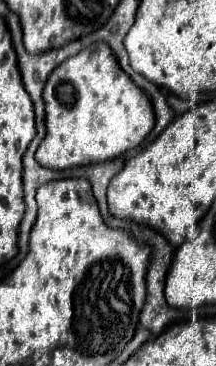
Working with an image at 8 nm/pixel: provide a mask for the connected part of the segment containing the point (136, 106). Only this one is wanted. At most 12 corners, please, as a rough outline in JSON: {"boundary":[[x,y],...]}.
{"boundary":[[106,43],[44,87],[36,159],[68,169],[116,159],[154,109]]}

